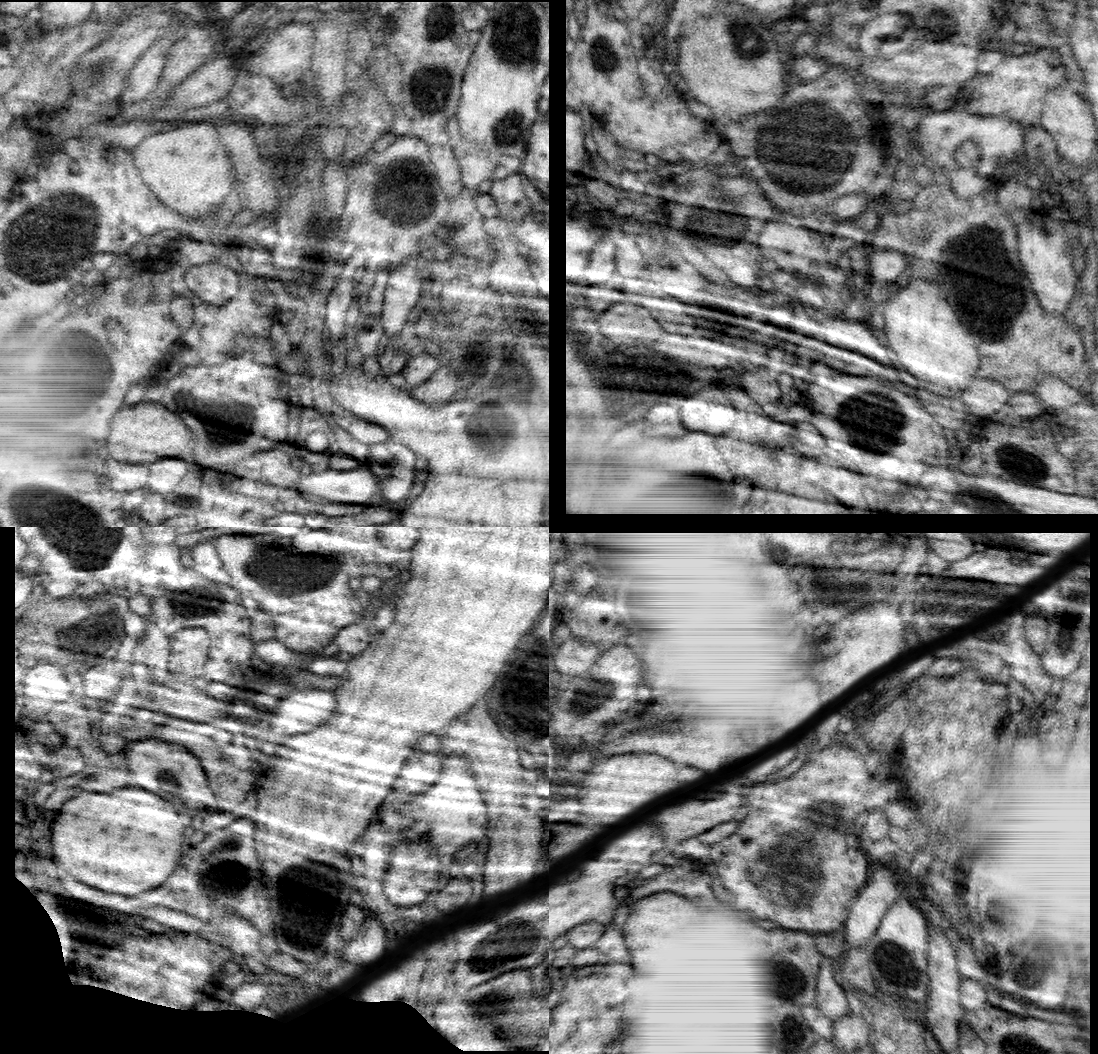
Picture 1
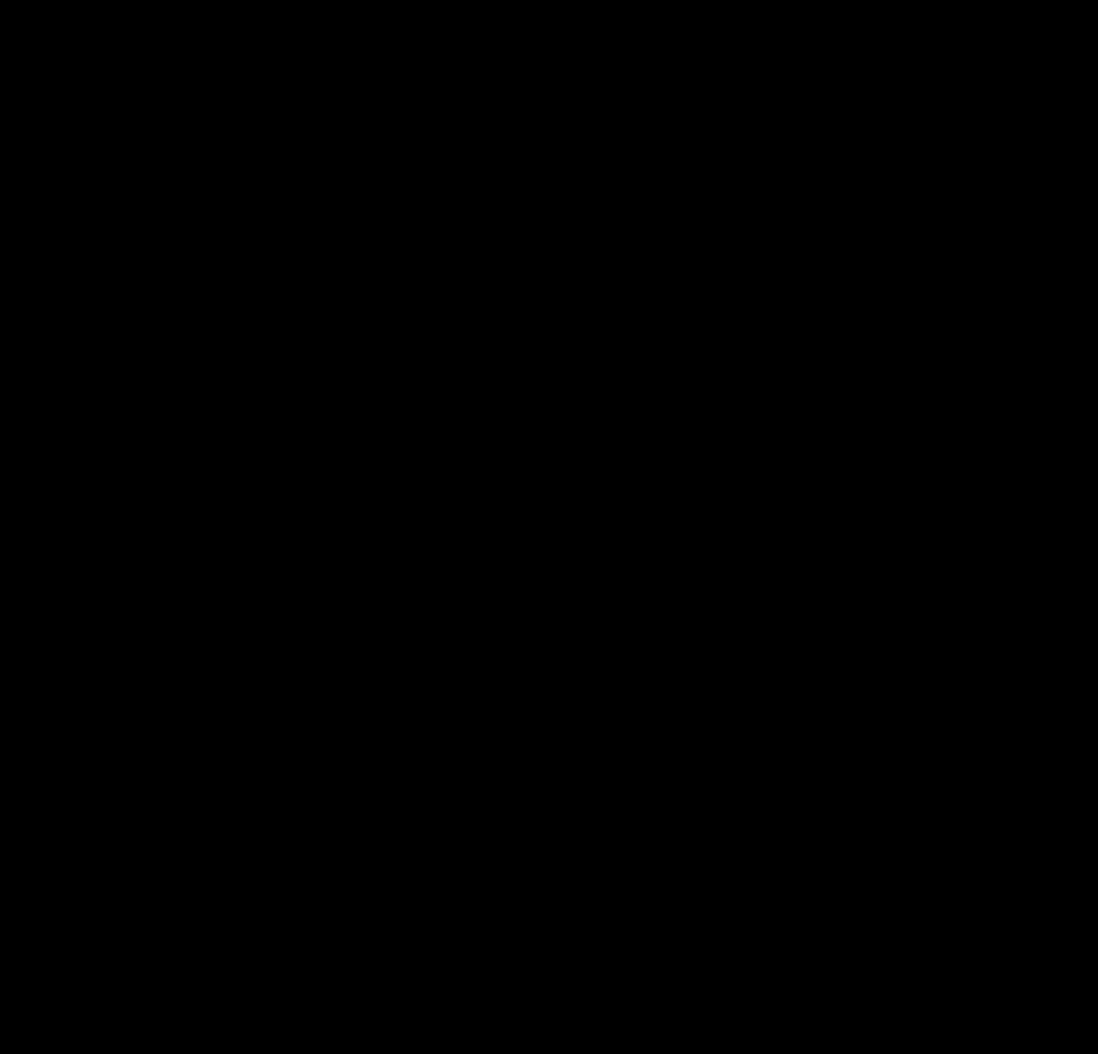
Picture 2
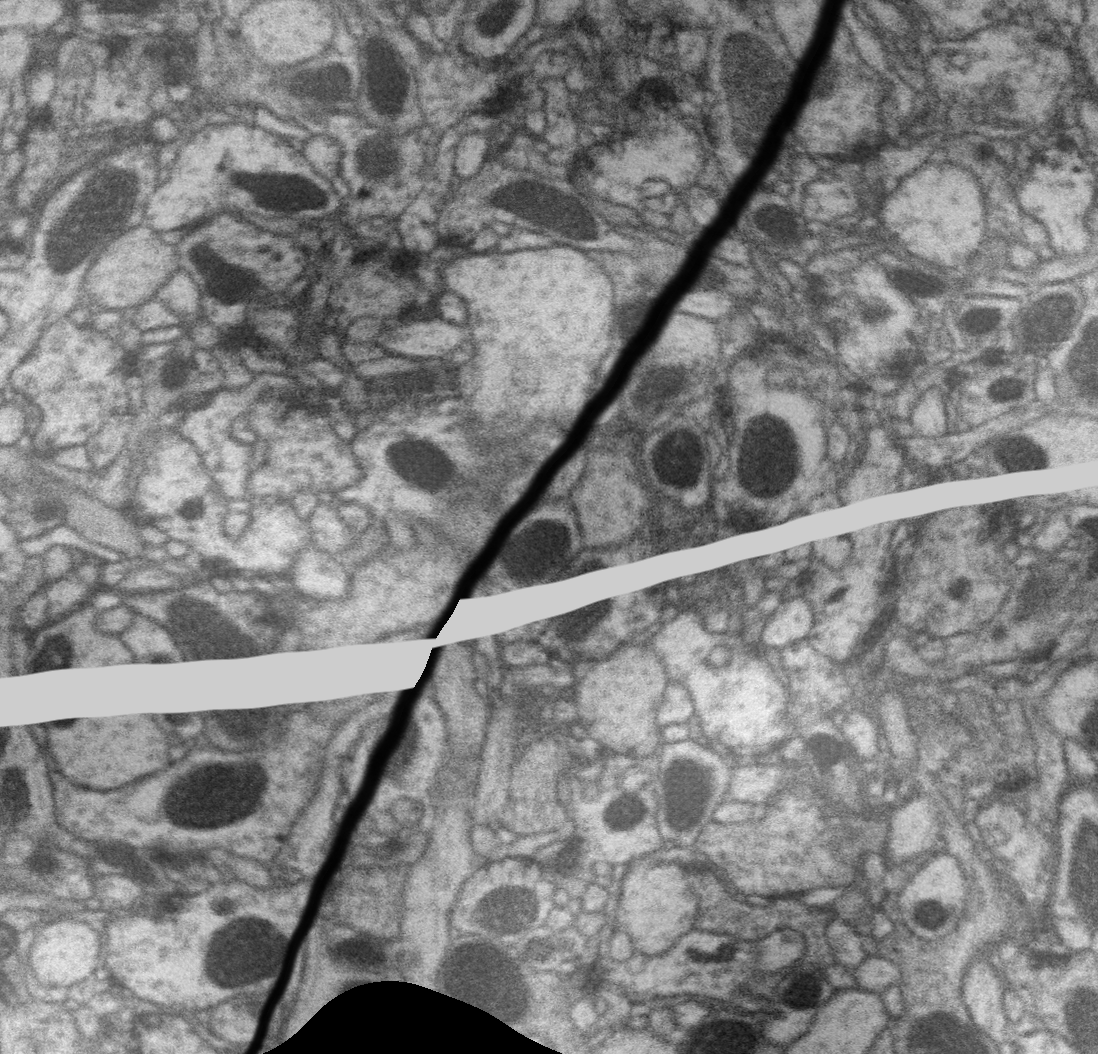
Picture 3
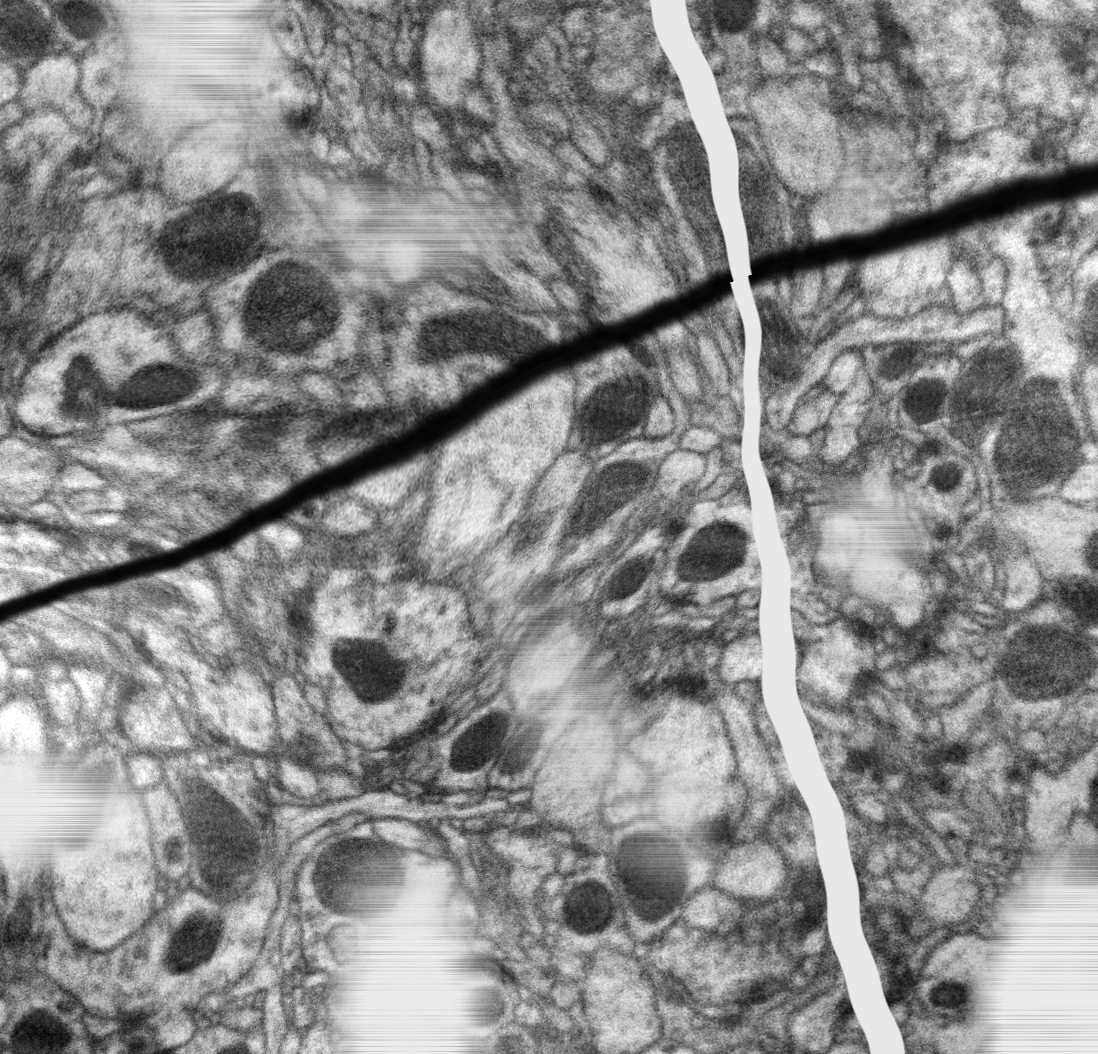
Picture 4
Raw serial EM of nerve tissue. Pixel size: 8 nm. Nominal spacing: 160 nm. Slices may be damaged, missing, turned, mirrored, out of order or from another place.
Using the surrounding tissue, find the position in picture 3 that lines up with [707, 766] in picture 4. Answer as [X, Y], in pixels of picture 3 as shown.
[754, 708]

